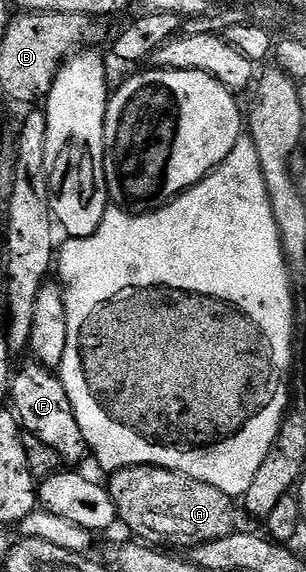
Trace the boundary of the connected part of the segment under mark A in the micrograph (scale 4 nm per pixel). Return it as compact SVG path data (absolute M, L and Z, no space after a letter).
M135 465L130 469L118 469L106 481L110 499L116 508L119 524L132 533L149 533L161 546L189 547L222 539L234 531L232 525L233 498L218 487L210 487L169 469L155 469L152 465Z

